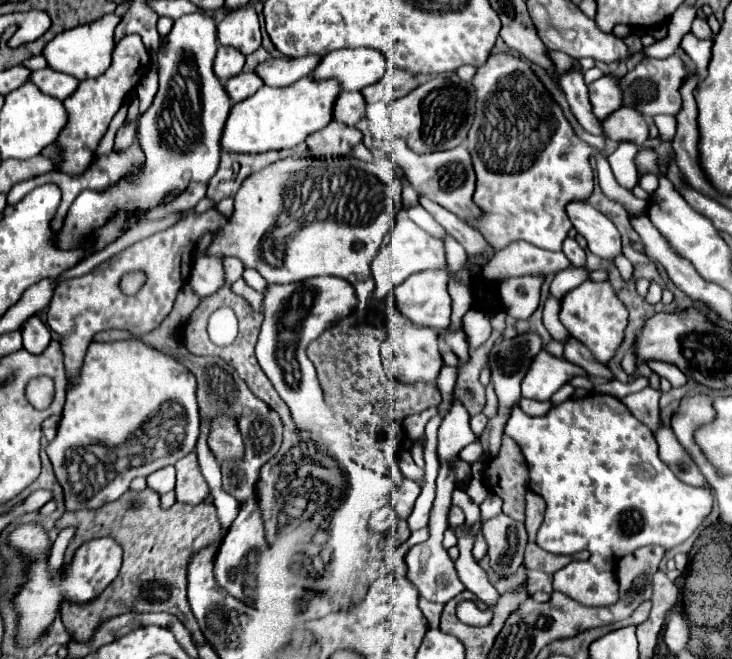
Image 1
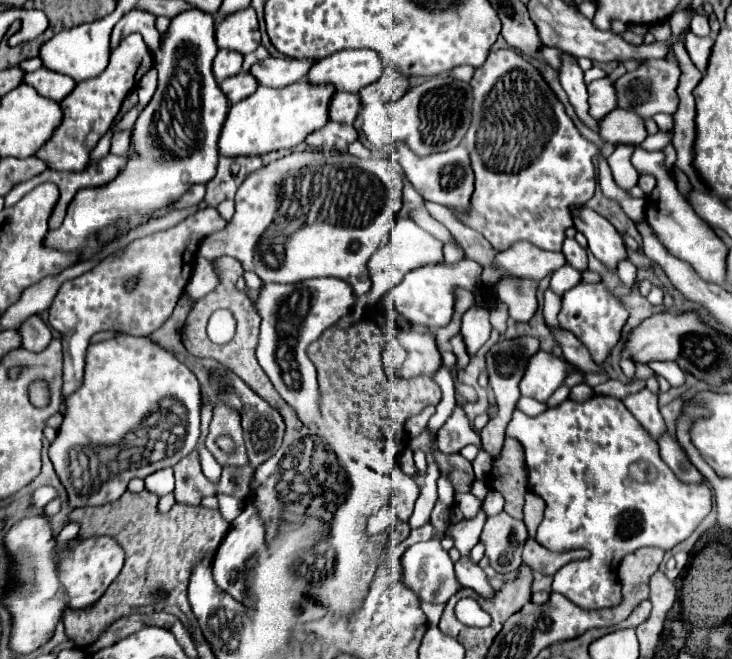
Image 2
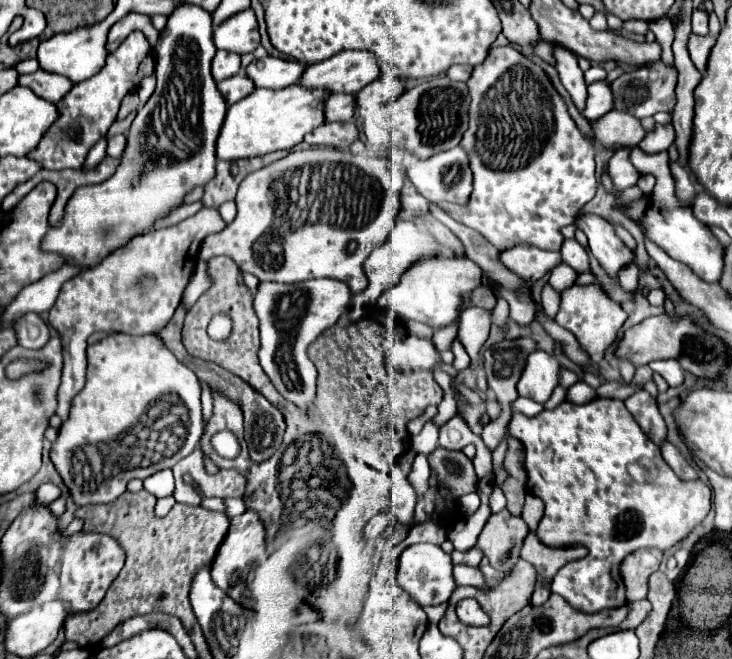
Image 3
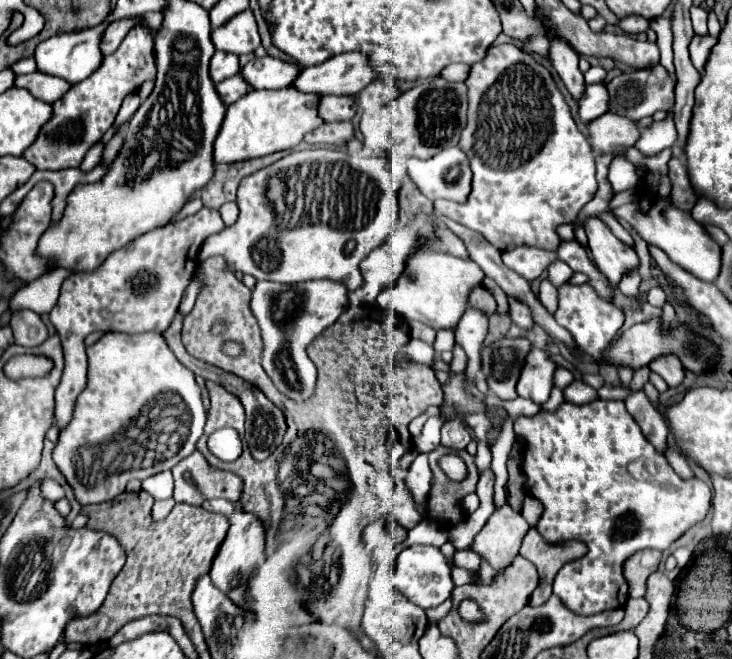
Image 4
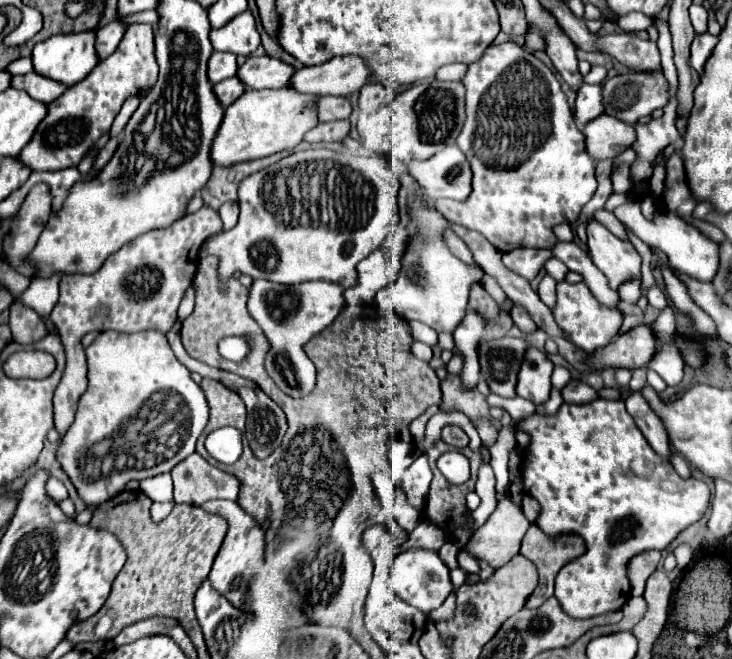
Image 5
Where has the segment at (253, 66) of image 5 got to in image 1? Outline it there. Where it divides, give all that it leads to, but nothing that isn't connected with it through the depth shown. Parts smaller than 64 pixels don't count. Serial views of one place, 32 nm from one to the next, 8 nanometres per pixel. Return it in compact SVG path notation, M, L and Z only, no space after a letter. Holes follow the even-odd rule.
M304 56L304 58L270 58L256 66L256 74L262 78L266 86L290 86L300 78L306 78L312 68L320 62L320 56Z

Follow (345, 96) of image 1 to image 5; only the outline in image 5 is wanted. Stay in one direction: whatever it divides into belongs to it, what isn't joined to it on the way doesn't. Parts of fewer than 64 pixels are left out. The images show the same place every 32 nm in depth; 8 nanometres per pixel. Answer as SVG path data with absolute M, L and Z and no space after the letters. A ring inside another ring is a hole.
M320 96L316 100L314 112L320 122L328 120L338 120L338 118L348 118L350 116L350 100L348 98L336 98L336 96Z

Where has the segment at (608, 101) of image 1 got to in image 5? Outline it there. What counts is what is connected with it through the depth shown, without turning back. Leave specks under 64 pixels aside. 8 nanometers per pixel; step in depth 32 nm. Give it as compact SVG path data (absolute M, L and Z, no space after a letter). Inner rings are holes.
M582 84L576 96L576 108L574 108L574 118L580 124L588 124L596 116L604 112L602 106L602 96L600 96L600 86L592 84Z

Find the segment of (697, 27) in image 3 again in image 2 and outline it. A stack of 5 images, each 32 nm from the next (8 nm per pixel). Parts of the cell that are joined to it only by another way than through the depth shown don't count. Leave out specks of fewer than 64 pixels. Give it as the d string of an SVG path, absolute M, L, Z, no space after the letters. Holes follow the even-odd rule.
M694 12L692 22L690 22L690 30L692 30L696 36L708 36L708 32L710 32L710 26L708 26L708 16Z

